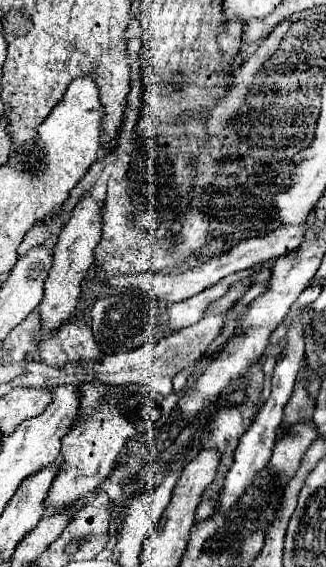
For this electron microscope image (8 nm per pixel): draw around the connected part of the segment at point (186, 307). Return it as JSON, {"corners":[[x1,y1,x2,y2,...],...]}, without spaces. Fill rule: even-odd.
{"corners":[[248,268,240,274,232,274,232,276,226,276,222,282,206,288,202,294,194,296,194,298,188,298,186,302,178,302,178,304,172,304,170,306,170,322,166,326,166,334,174,332,174,330,180,330,184,326,190,326,190,324,196,324,202,316,204,316,204,310,210,302,214,302,216,298,220,298,228,286,236,280,242,280,242,278,248,278,254,274,254,270,258,268]]}

